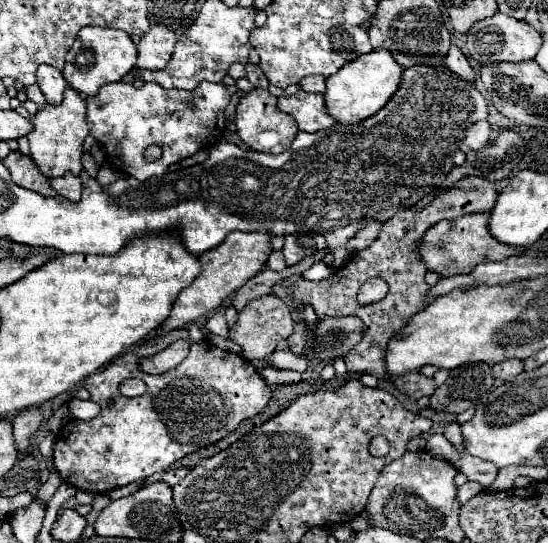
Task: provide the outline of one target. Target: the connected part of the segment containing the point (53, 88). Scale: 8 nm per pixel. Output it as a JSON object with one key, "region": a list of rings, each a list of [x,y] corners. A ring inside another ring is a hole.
{"region":[[[40,65],[36,77],[38,77],[38,85],[46,97],[46,103],[58,105],[62,101],[64,89],[66,89],[66,81],[64,81],[62,73],[50,65]]]}

